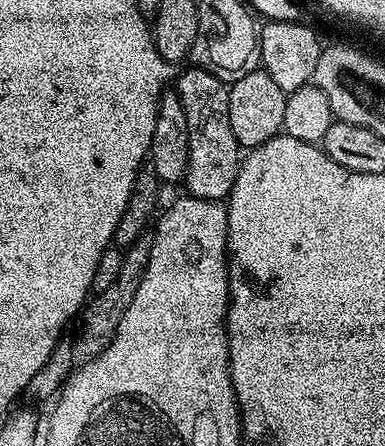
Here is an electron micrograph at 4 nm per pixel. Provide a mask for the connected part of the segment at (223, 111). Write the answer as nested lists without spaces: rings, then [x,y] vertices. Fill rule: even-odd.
[[[188,66],[174,84],[174,91],[182,102],[182,110],[186,110],[190,142],[190,158],[182,181],[187,195],[224,202],[238,178],[242,149],[234,138],[234,130],[230,130],[228,90],[229,85],[225,81],[195,66]]]

